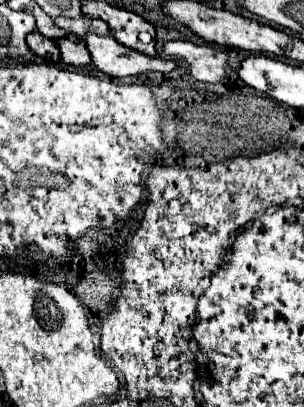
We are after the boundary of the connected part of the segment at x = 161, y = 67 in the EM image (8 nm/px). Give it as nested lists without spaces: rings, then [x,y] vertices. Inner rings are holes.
[[[87,34],[85,42],[91,52],[93,64],[109,76],[137,76],[155,70],[165,74],[177,68],[175,60],[151,58],[139,54],[137,50],[127,50],[127,46],[119,46],[119,42],[115,42],[115,38],[111,36]]]

